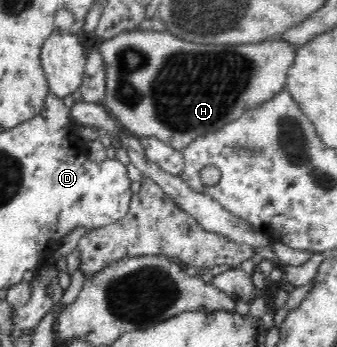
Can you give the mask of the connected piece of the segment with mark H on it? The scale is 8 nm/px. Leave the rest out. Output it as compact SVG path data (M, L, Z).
M130 30L95 47L104 58L104 107L127 133L152 136L181 150L197 136L232 123L246 110L268 102L285 89L286 71L294 61L294 47L278 37L254 45L198 45L176 39L169 31Z

